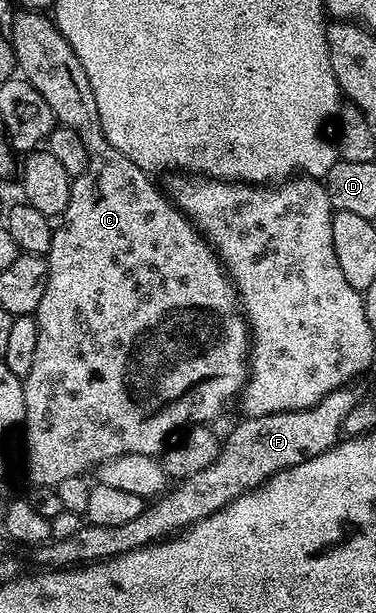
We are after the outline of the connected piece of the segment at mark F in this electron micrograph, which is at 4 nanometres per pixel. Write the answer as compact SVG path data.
M350 386L339 387L309 409L242 418L242 422L234 427L228 439L220 446L219 455L212 465L207 465L192 477L180 480L174 486L175 489L173 487L164 492L137 517L117 526L84 524L68 537L57 537L46 543L36 544L32 548L34 559L41 567L72 567L101 561L162 540L198 520L207 519L225 504L259 487L277 472L293 465L301 465L301 461L317 457L340 442L345 417L357 402L357 395L351 390Z

